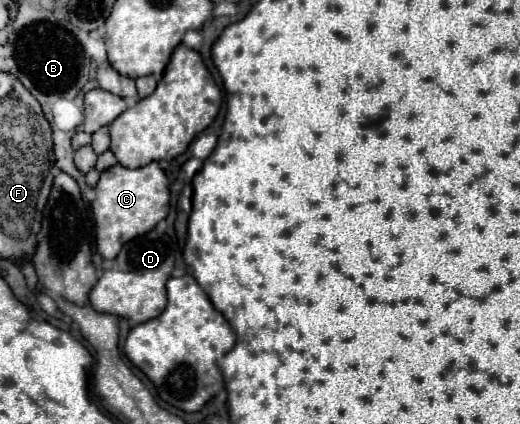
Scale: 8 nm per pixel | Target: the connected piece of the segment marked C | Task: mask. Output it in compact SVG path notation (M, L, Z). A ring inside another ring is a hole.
M156 162L136 170L116 164L102 172L94 190L96 198L92 202L92 214L96 220L96 250L104 260L114 260L128 240L148 234L168 216L168 178Z

